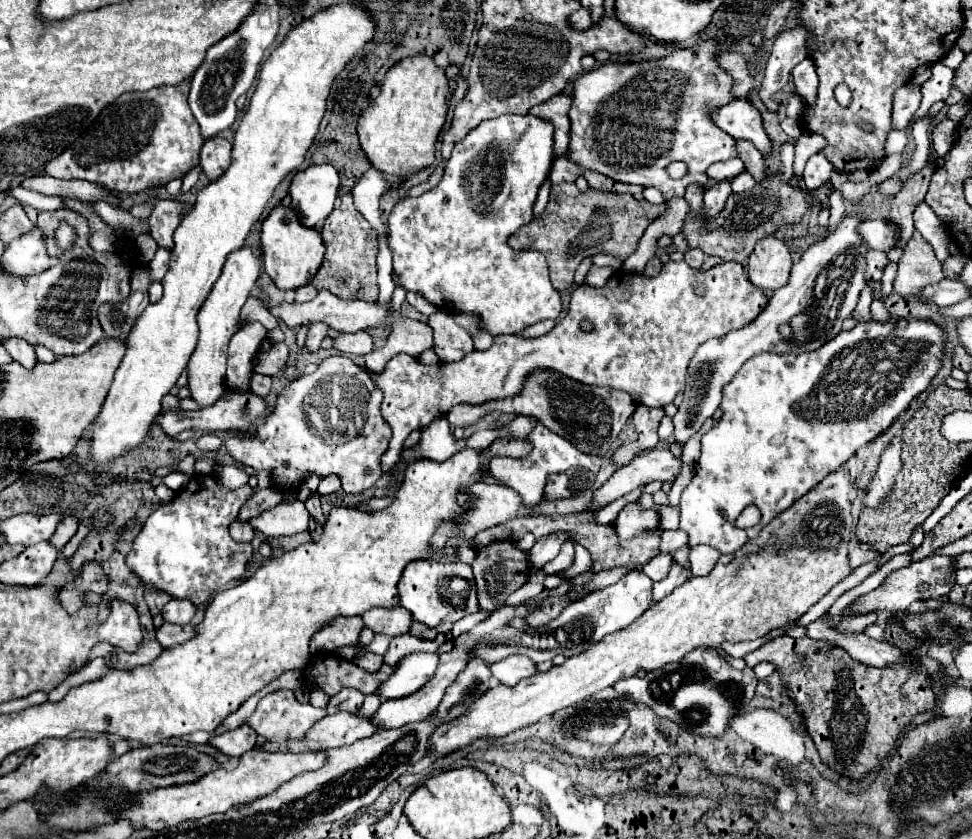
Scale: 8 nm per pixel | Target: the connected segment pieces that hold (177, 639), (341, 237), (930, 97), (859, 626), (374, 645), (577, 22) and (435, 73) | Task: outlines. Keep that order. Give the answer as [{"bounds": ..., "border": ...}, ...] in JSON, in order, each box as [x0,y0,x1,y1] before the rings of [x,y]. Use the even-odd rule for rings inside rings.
[{"bounds":[158,622,196,648],"border":[[[164,622],[160,628],[158,628],[158,642],[164,646],[164,648],[172,648],[176,644],[182,644],[182,642],[188,642],[196,636],[196,626],[194,624],[184,624],[184,626],[176,626],[176,624],[168,624]]]},{"bounds":[294,194,378,302],"border":[[[344,194],[332,214],[318,226],[322,232],[326,254],[324,262],[318,268],[312,282],[300,286],[296,290],[294,302],[308,302],[316,296],[318,290],[330,290],[342,298],[358,298],[364,302],[376,302],[376,256],[378,256],[378,240],[376,232],[366,224],[364,216],[354,208],[354,200],[350,194]]]},{"bounds":[914,62,954,120],"border":[[[936,62],[932,66],[932,76],[922,84],[922,96],[924,98],[922,98],[922,104],[920,104],[914,120],[924,116],[934,102],[940,102],[940,100],[948,98],[952,78],[954,78],[954,70],[950,70],[948,66],[942,66],[940,62]]]},{"bounds":[838,612,876,634],"border":[[[870,612],[866,616],[846,616],[842,624],[838,626],[838,632],[850,632],[850,634],[860,634],[868,624],[876,622],[876,612]]]},{"bounds":[364,635,391,656],"border":[[[375,635],[370,644],[364,647],[364,651],[374,652],[383,656],[389,648],[391,638],[386,635]]]},{"bounds":[570,8,592,28],"border":[[[580,8],[570,16],[570,22],[574,24],[574,28],[590,28],[592,18],[588,14],[588,8]]]},{"bounds":[358,52,448,178],"border":[[[426,52],[396,62],[382,82],[382,92],[362,112],[358,136],[364,154],[384,174],[408,178],[434,162],[434,144],[446,122],[448,78]]]}]

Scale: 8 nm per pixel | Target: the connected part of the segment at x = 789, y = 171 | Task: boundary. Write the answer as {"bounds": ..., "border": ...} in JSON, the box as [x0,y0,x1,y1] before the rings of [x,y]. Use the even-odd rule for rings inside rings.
{"bounds":[779,142,795,181],"border":[[[788,142],[781,146],[779,150],[781,160],[785,161],[785,173],[780,174],[779,176],[780,180],[782,181],[788,181],[794,175],[793,173],[794,154],[795,154],[794,144],[791,142]]]}

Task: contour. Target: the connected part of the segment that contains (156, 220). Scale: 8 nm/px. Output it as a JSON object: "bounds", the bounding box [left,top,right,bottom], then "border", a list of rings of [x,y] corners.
{"bounds":[150,198,186,248],"border":[[[178,198],[156,202],[150,214],[150,234],[158,242],[158,246],[164,248],[174,246],[174,230],[178,228],[184,212],[186,212],[186,204]]]}

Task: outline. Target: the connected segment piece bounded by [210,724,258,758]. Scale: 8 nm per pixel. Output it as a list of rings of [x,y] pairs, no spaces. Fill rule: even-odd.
[[[242,724],[240,728],[236,728],[232,732],[226,732],[226,734],[220,734],[216,738],[212,738],[210,744],[214,744],[220,752],[224,752],[228,756],[238,756],[240,758],[244,752],[254,748],[256,738],[258,738],[258,734],[250,726]]]

